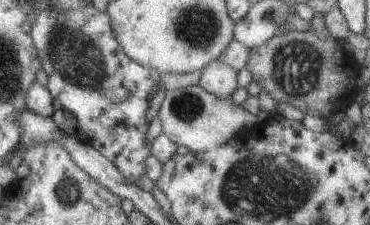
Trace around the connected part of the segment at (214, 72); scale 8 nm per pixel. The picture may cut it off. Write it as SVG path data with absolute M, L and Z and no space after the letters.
M217 59L202 68L199 85L218 98L231 98L234 91L239 88L236 80L237 72L226 62Z

